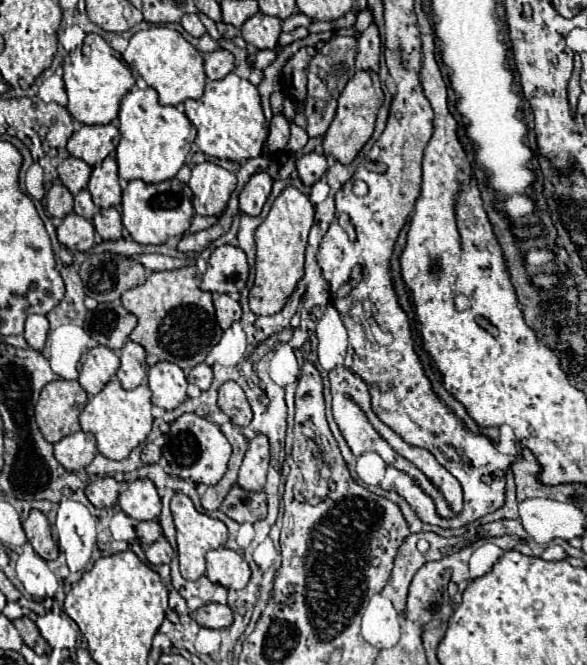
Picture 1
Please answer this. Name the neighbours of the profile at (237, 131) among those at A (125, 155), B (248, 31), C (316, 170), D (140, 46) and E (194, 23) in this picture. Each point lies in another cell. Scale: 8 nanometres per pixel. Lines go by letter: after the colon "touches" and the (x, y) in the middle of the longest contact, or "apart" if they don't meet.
A: touches (193, 125)
B: apart
C: apart
D: touches (201, 94)
E: apart

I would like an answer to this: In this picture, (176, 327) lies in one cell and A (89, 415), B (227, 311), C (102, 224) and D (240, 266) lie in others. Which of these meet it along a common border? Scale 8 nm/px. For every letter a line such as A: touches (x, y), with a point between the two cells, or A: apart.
A: apart
B: touches (215, 314)
C: apart
D: touches (202, 289)

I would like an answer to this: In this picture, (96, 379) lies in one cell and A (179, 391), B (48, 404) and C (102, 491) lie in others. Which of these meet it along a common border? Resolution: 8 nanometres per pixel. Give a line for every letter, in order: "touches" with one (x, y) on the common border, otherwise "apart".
A: apart
B: touches (82, 388)
C: apart

